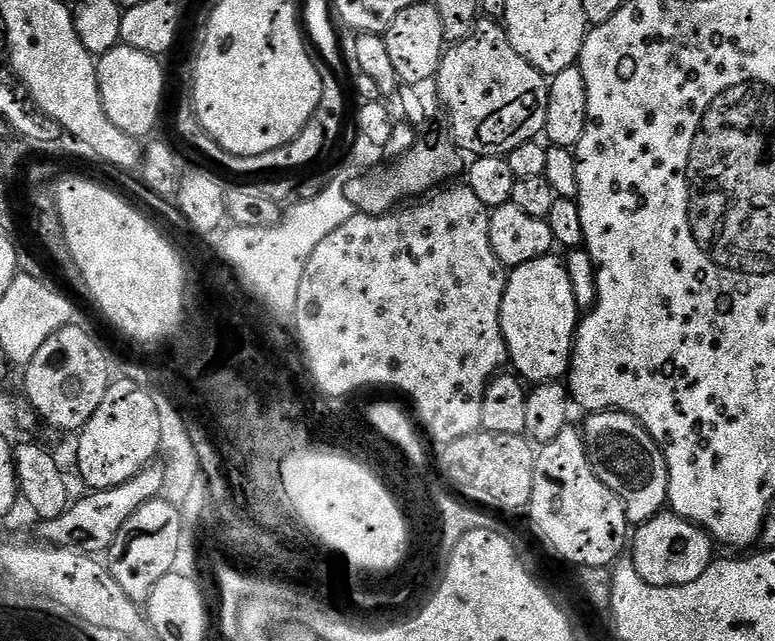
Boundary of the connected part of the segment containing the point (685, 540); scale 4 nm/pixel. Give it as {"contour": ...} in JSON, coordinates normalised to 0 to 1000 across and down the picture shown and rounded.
{"contour":[[[858,796],[814,832],[813,878],[839,914],[866,917],[870,911],[889,911],[895,902],[906,902],[908,891],[919,881],[919,855],[921,844],[908,825],[881,811],[866,796]]]}

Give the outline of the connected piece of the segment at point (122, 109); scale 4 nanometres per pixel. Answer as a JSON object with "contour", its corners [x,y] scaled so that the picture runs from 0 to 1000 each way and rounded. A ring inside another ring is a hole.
{"contour":[[[157,67],[128,89],[124,114],[132,165],[137,172],[137,184],[142,184],[152,203],[186,215],[200,197],[206,181],[206,161],[212,156],[212,106],[206,100],[210,98],[203,89]]]}

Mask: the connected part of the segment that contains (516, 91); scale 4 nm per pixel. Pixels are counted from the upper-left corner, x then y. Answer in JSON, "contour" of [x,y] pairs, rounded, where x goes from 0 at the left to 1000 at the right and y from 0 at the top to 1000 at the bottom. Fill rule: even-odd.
{"contour":[[[615,30],[606,55],[574,80],[561,131],[578,173],[581,211],[595,239],[654,245],[663,228],[692,218],[702,204],[708,126],[658,72],[655,48],[639,30]]]}

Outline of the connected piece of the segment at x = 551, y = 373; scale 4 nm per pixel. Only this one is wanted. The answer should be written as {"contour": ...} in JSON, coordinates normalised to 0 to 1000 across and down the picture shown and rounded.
{"contour":[[[708,396],[699,402],[689,402],[689,409],[679,409],[679,415],[668,415],[655,424],[655,445],[650,454],[648,465],[648,490],[645,491],[648,502],[648,521],[650,532],[655,541],[655,562],[662,568],[665,585],[675,590],[677,594],[686,593],[688,601],[705,599],[710,593],[726,594],[733,583],[733,571],[738,563],[738,535],[743,530],[743,509],[746,504],[746,482],[741,471],[741,451],[735,446],[735,427],[730,427],[730,415],[726,404],[717,396]]]}

